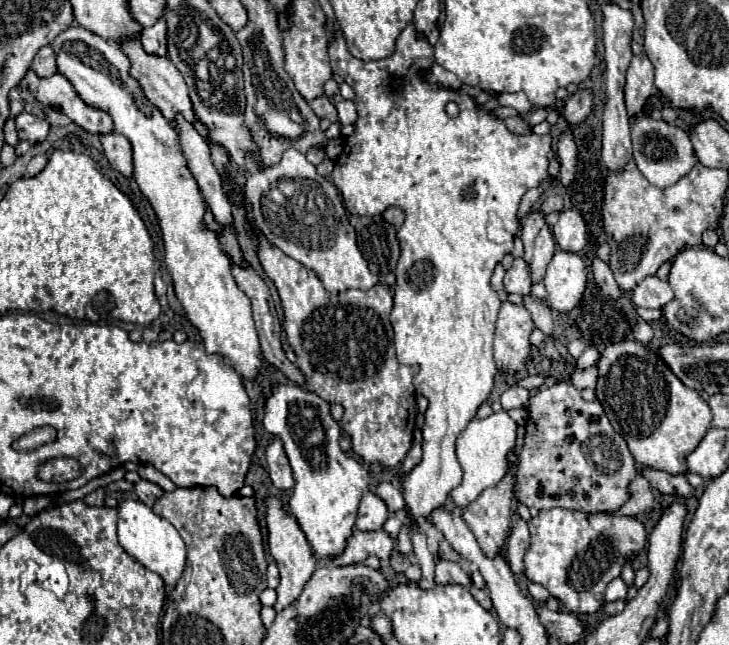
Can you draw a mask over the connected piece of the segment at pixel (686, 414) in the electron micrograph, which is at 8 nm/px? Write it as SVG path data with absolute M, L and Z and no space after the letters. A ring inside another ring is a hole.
M637 340L609 344L601 352L597 368L597 400L611 426L623 434L635 462L669 474L685 474L687 454L699 446L701 438L711 428L709 404L697 390L687 388L671 374L671 368L659 358L657 350Z

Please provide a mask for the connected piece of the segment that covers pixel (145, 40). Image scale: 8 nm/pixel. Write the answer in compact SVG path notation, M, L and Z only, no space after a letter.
M163 18L155 26L141 32L141 44L147 54L167 56L167 24Z

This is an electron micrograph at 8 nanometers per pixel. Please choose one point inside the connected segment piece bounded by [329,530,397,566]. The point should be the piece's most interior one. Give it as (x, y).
(360, 545)

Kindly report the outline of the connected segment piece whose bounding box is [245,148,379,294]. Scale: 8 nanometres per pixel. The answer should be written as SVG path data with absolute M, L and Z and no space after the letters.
M289 148L279 164L251 174L245 182L245 200L251 204L247 220L255 222L253 228L259 228L279 250L313 270L325 290L335 294L351 288L369 290L379 282L357 248L355 230L349 224L337 186L319 176L299 150Z

